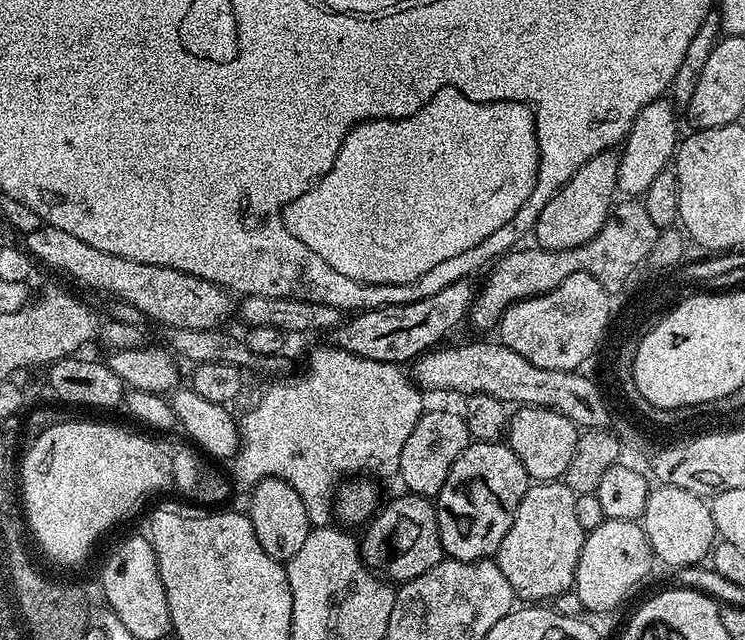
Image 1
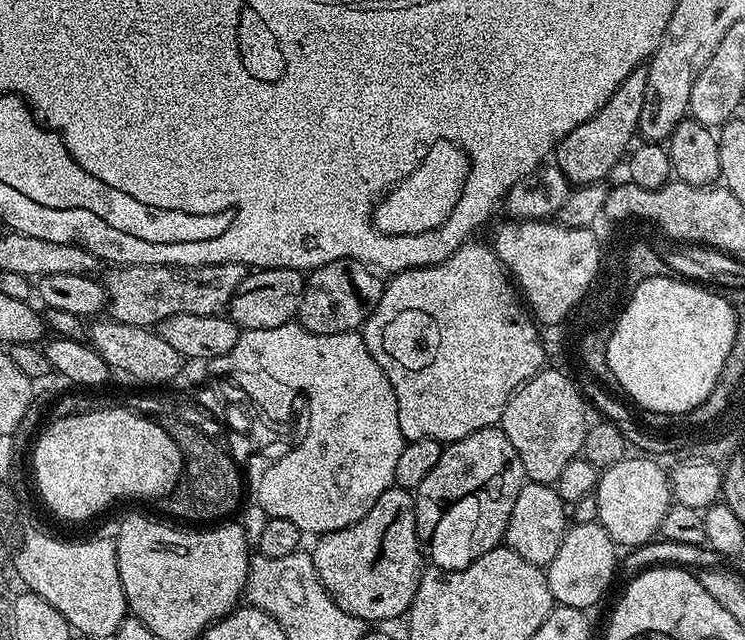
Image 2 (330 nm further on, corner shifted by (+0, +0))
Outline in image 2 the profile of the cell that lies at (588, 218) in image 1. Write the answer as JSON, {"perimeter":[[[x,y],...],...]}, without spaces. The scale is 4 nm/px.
{"perimeter":[[[647,67],[635,70],[608,96],[608,101],[600,105],[597,112],[582,122],[582,126],[574,126],[566,138],[557,144],[554,153],[555,167],[566,174],[566,178],[574,186],[601,183],[612,172],[616,163],[625,159],[626,153],[633,147],[638,136],[638,118],[642,118],[642,102],[646,102]]]}

